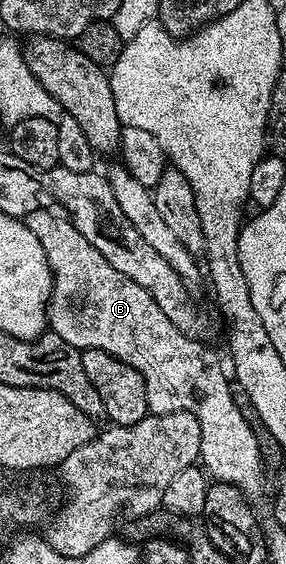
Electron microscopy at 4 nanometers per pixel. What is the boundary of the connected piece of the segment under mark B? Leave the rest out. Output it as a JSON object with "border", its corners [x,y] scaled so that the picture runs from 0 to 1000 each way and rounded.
{"border":[[[164,367],[122,369],[101,383],[80,385],[84,399],[147,429],[147,443],[161,450],[161,465],[182,480],[182,527],[168,537],[168,582],[199,589],[245,613],[273,619],[325,617],[329,621],[371,621],[371,628],[406,631],[427,642],[469,649],[483,663],[510,677],[510,713],[528,736],[563,738],[598,730],[661,730],[692,741],[699,757],[699,812],[717,839],[745,853],[773,858],[811,858],[836,865],[857,881],[881,878],[923,858],[930,832],[909,805],[909,793],[895,782],[895,759],[874,750],[871,739],[846,736],[818,713],[811,697],[815,683],[804,667],[783,661],[769,638],[741,617],[696,610],[696,601],[636,592],[566,548],[552,535],[483,500],[455,500],[441,486],[413,486],[287,415],[252,397],[234,383],[206,374],[164,376]]]}

